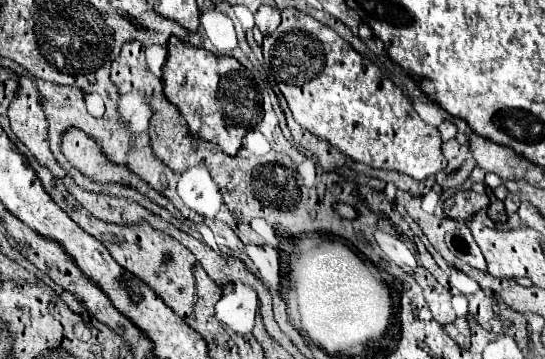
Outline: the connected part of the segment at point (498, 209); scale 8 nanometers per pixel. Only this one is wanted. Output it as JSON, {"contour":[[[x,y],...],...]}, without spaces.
{"contour":[[[487,188],[485,192],[487,192],[489,200],[491,200],[491,204],[489,204],[489,210],[487,210],[489,218],[491,218],[495,224],[505,224],[505,222],[507,222],[507,212],[505,212],[505,206],[503,206],[503,202],[501,202],[499,198],[495,198],[495,194],[493,194],[493,190],[491,190],[491,188]]]}

